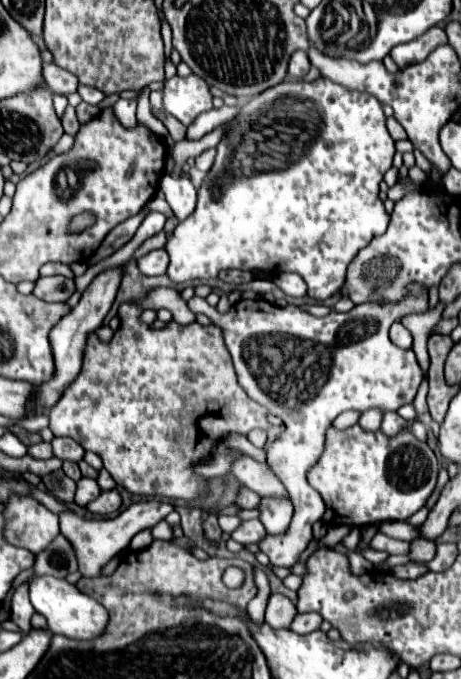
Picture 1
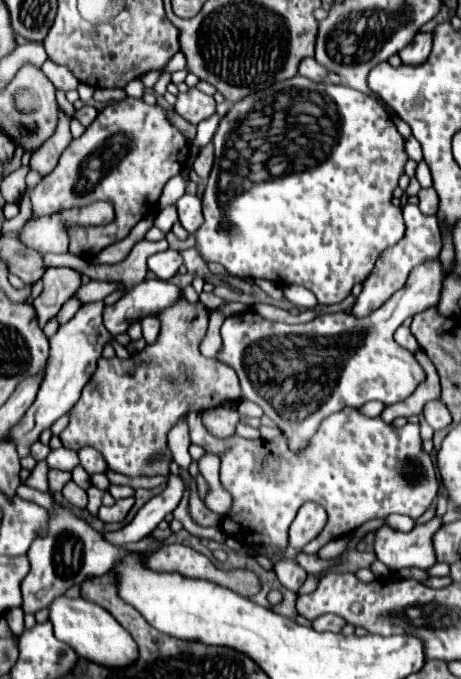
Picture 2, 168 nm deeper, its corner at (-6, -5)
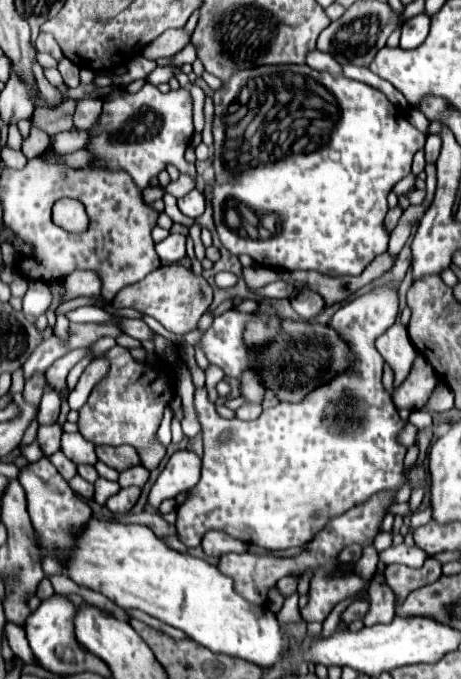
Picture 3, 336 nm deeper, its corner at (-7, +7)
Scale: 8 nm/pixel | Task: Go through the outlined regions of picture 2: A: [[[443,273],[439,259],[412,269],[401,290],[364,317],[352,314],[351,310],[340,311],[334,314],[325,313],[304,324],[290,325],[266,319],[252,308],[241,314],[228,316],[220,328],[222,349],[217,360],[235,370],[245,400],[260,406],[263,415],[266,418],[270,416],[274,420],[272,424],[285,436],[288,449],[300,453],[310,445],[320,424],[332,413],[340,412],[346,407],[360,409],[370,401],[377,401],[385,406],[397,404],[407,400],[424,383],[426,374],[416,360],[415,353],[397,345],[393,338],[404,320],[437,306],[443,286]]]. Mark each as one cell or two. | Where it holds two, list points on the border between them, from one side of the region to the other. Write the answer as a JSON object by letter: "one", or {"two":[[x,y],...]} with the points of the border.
{"A":"one"}

